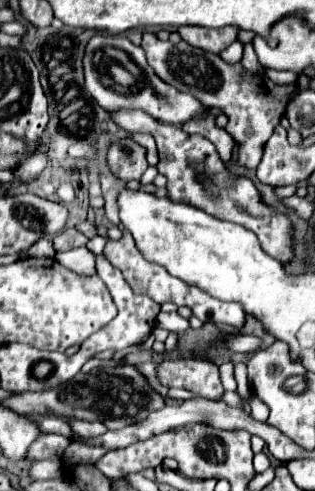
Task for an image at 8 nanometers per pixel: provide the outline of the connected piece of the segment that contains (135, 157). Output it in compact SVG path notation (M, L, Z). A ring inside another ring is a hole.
M124 137L124 139L110 145L108 167L122 181L140 179L140 175L148 167L146 149L138 143L134 143L130 137Z

